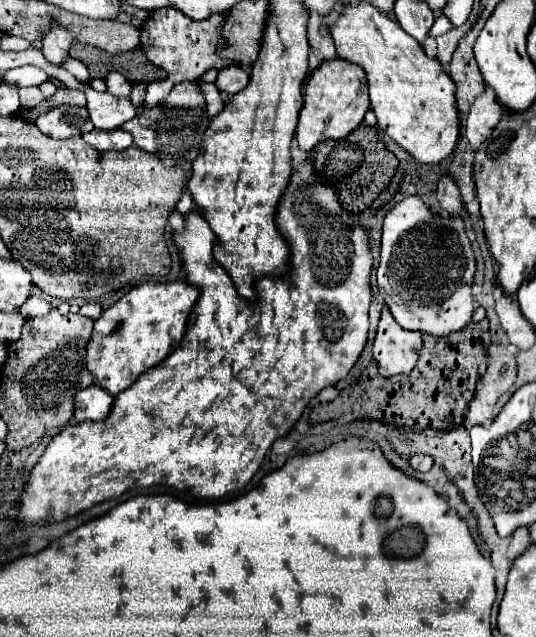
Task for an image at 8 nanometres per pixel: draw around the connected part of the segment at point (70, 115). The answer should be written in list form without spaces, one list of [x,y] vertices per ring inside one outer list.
[[[60,105],[50,109],[48,113],[36,119],[36,125],[42,133],[50,135],[52,139],[66,139],[66,137],[82,135],[94,129],[88,117],[88,109],[70,107],[70,105]]]

